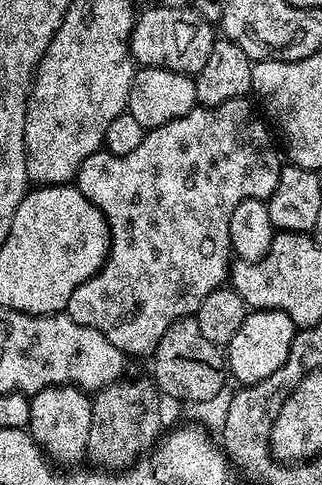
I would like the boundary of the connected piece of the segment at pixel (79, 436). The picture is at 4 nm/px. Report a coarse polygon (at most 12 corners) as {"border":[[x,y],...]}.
{"border":[[30,396],[29,434],[55,465],[87,453],[92,396]]}

